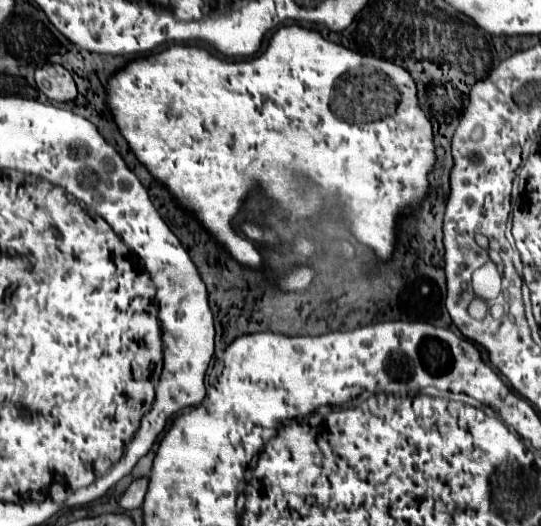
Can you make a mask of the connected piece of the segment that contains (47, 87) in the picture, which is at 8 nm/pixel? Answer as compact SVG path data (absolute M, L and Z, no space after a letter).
M45 65L35 71L37 89L45 93L51 101L71 101L77 97L77 87L71 73L61 65Z

